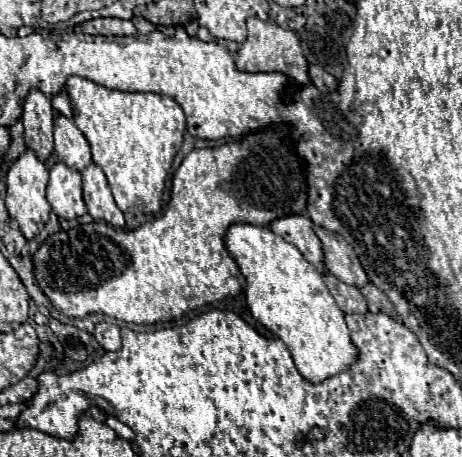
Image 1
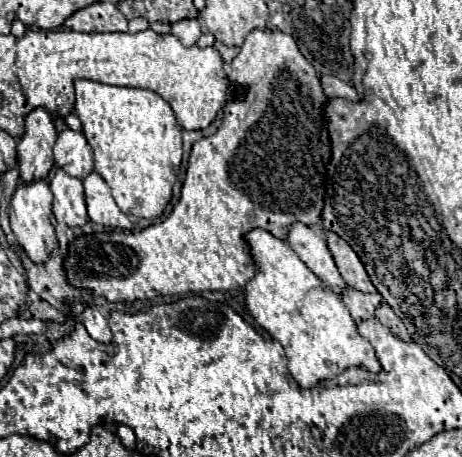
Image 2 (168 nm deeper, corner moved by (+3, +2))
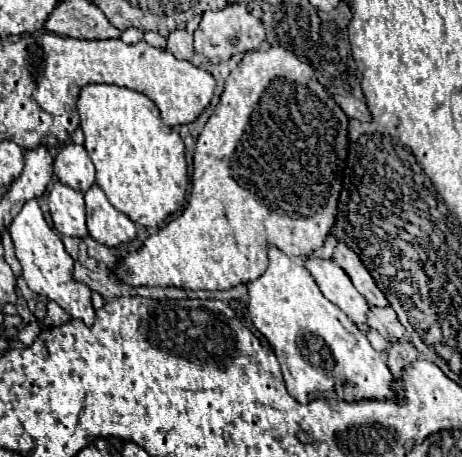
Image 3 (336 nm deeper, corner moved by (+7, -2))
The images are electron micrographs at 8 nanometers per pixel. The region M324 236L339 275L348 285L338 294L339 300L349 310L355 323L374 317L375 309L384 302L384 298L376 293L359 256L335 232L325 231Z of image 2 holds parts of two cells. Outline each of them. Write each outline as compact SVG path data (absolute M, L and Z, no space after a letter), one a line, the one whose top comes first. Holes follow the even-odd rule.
M325 231L324 236L339 275L348 287L363 293L376 293L375 286L353 248L335 232Z
M350 287L341 291L338 297L349 310L355 323L374 317L375 309L384 302L379 293L363 293Z

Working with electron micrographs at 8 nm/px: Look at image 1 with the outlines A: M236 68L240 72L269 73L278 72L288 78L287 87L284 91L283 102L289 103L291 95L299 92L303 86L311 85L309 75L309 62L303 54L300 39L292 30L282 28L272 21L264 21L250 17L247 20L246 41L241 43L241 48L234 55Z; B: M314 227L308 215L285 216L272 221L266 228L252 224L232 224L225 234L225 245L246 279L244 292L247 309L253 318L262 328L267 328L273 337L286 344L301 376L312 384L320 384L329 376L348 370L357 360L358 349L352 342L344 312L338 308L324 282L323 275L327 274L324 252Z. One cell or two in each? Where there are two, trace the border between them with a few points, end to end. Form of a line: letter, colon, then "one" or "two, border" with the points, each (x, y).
A: one
B: two, border (268, 227), (291, 243), (322, 275)

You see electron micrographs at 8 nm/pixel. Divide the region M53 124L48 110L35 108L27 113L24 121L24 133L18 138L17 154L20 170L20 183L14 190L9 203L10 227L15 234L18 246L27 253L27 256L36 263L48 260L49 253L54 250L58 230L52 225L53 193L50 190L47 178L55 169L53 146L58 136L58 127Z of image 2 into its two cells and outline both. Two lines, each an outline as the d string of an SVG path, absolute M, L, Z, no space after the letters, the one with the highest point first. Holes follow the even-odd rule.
M35 108L27 113L24 133L18 138L17 154L20 183L47 180L55 169L53 146L58 136L58 127L53 124L48 110Z
M34 179L34 182L19 183L9 203L10 227L15 234L18 246L36 263L48 260L49 253L54 250L58 230L52 225L53 193L47 180Z

